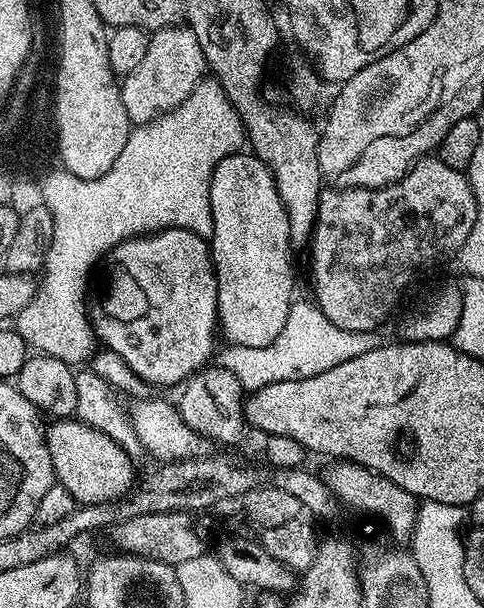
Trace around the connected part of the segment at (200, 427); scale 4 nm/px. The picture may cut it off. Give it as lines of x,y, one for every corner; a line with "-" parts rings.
218,363
208,364
187,378
181,392
183,398
177,401
177,408
192,431
208,442
220,441
223,445
235,445
242,439
243,429
245,430
245,390
241,379
237,379
232,371

